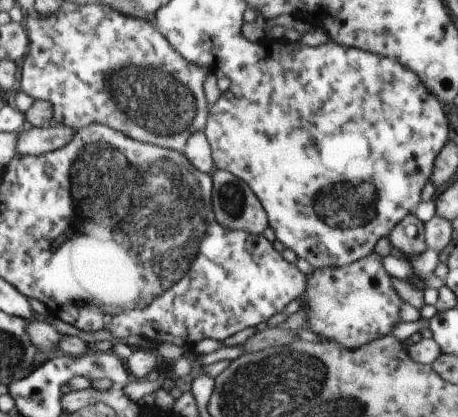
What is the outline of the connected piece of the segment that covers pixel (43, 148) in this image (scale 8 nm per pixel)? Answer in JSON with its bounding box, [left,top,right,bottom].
[17,125,77,156]

